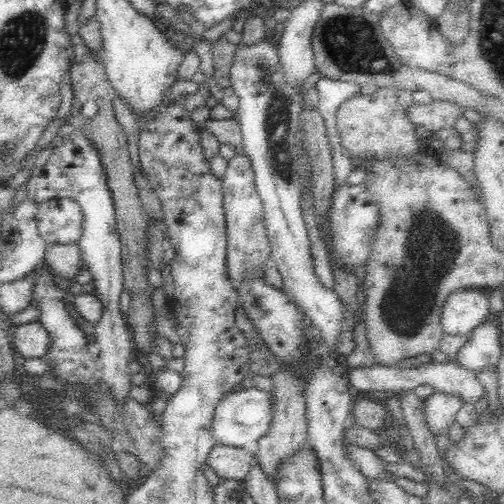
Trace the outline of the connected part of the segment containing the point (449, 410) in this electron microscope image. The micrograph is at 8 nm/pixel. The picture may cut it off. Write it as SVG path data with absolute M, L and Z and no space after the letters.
M434 392L432 396L423 400L423 404L428 428L433 435L438 436L439 432L448 434L448 426L455 420L455 415L463 403L458 397Z

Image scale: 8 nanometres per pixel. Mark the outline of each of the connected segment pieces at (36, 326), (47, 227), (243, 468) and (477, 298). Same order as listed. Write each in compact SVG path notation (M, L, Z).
M37 321L13 329L13 347L24 359L43 357L49 344L52 344L52 339L48 330Z
M71 198L37 204L37 227L47 244L74 244L84 232L81 206Z
M216 443L210 450L206 463L224 479L244 481L253 461L254 454L244 448Z
M461 289L448 296L441 314L441 326L451 336L470 335L491 316L487 294L478 289Z

